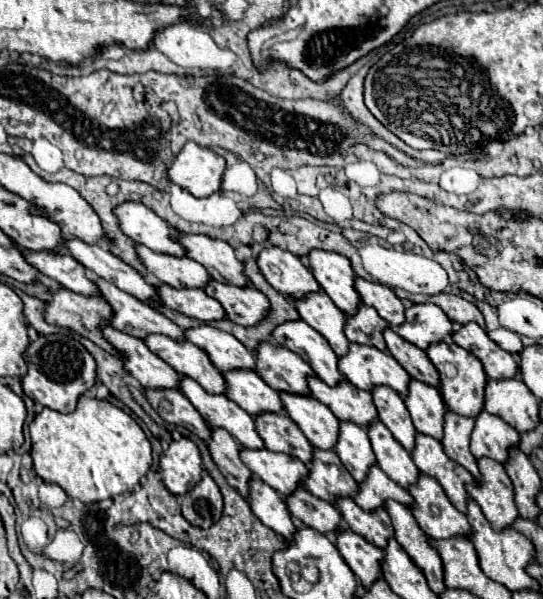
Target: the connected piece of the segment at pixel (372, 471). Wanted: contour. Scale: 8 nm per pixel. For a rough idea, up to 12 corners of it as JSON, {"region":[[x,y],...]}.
{"region":[[380,466],[368,468],[352,500],[362,510],[396,500],[410,506],[412,496],[392,482]]}

